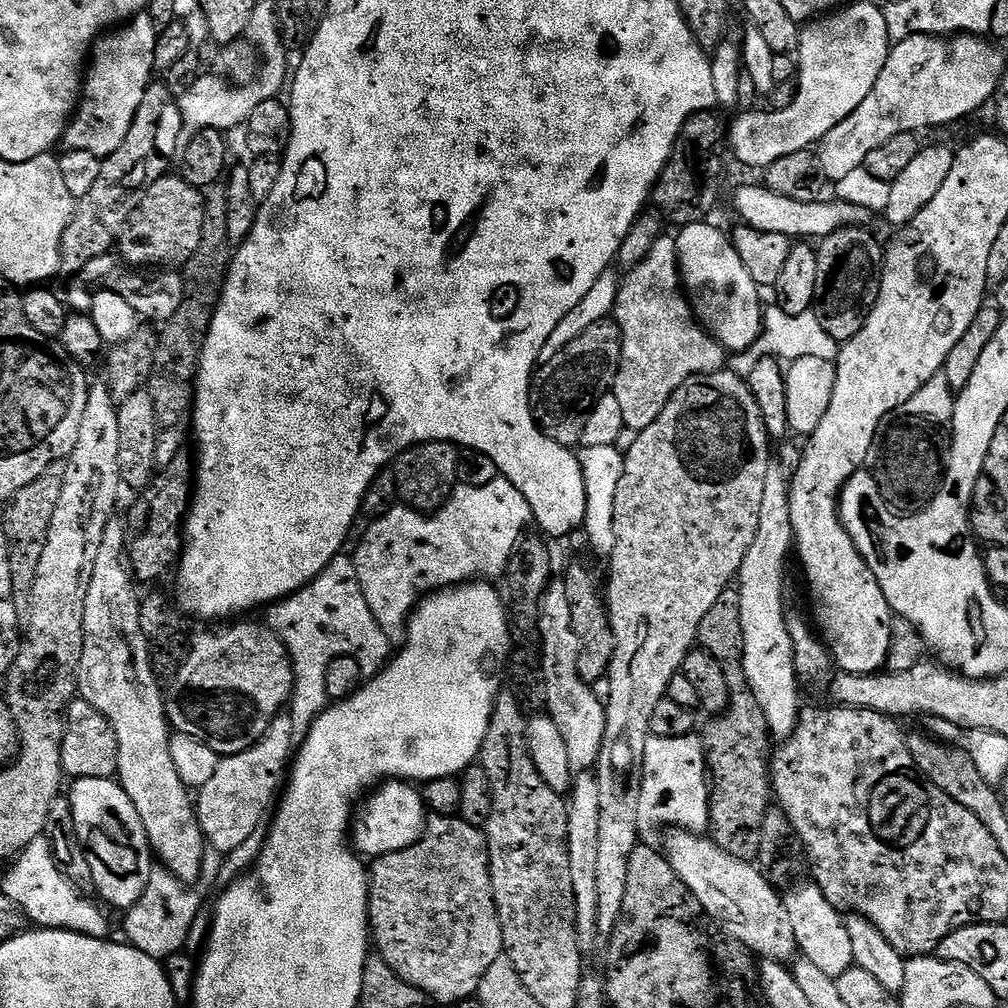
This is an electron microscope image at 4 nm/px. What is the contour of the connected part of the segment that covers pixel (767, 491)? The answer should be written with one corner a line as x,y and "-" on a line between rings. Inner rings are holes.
769,467
766,474
766,487
762,489
762,514
758,514
758,530
754,534
754,542
750,542
750,550
746,550
746,558
742,558
738,587
740,590
740,622
742,626
742,642
744,643
744,673
748,679
750,690
764,712
769,733
773,737
787,738
796,728
798,715
802,710
800,692
796,689
798,677
794,666
794,650
788,629
788,617
784,608
784,563
788,560
788,552
793,551
792,523
790,522
790,480
787,475

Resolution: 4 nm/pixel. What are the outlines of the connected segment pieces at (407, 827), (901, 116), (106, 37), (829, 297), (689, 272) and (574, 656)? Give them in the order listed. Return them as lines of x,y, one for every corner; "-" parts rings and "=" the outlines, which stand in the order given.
389,780
381,783
367,800
364,813
355,817
354,827
350,832
351,843
361,857
375,858
394,854
398,850
414,846
424,837
430,813
419,787
402,780
=
956,34
949,40
939,36
907,36
905,40
895,41
882,74
878,74
878,82
874,82
874,90
866,94
866,102
862,102
862,106
858,106
850,118
838,122
830,134
821,138
818,155
825,177
835,182
846,178
850,170
863,168
866,154
882,146
882,142
894,138
894,134
919,133
920,128
940,128
943,124
952,124
978,111
987,100
989,103
995,97
996,88
1006,70
1004,56
995,46
991,39
980,34
=
141,14
101,35
92,45
90,63
82,80
80,102
62,137
67,151
103,158
122,145
134,122
134,114
138,114
138,106
142,106
142,94
146,94
148,85
154,80
157,35
158,25
148,14
=
867,227
840,228
821,239
816,248
818,286
814,286
812,311
822,322
822,330
837,342
853,340
878,302
885,249
868,231
=
705,222
683,225
675,238
680,283
696,319
729,353
744,352
751,344
753,347
762,331
762,292
754,278
750,278
750,270
746,270
742,258
738,258
729,233
=
553,579
544,599
540,601
539,665
546,682
546,712
552,721
562,730
562,739
566,742
566,754
570,756
573,773
579,774
595,769
596,759
602,750
602,734
606,734
605,701
595,696
593,685
587,684
579,676
579,636
575,632
571,617
569,599
566,598
566,586
563,579

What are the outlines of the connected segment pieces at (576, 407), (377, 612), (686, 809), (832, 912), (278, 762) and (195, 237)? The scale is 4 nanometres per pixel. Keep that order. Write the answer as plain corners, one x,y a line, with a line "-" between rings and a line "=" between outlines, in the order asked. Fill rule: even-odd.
609,318
570,342
554,358
543,361
532,378
532,416
540,431
564,448
575,449
580,442
586,419
601,396
616,383
620,369
620,328
615,319
=
503,478
486,482
486,486
460,484
452,489
452,495
434,514
416,512
407,506
395,506
384,516
373,519
351,557
358,570
362,594
366,594
366,606
370,606
374,622
382,626
382,634
386,634
389,645
403,645
404,638
408,635
408,619
425,596
473,578
492,582
495,581
495,576
496,579
503,577
508,570
510,558
516,551
516,545
525,535
524,527
532,523
530,502
526,502
524,495
=
672,736
669,740
657,739
654,747
644,756
644,771
640,778
640,801
638,802
638,818
641,829
681,828
687,832
704,834
708,832
708,794
710,777
708,761
703,743
692,736
=
815,882
807,883
783,893
786,914
790,914
790,926
794,926
799,955
814,962
814,966
818,966
822,974
830,974
835,978
854,964
848,926
845,917
824,897
=
281,714
254,747
221,759
218,770
214,770
214,778
210,778
206,786
198,789
194,800
196,817
211,851
227,854
238,850
238,846
242,846
242,842
246,842
250,834
261,829
264,811
267,810
272,795
274,800
285,779
293,750
292,718
291,715
=
167,174
150,185
137,209
130,214
118,239
119,259
136,270
179,269
198,250
198,242
202,242
203,217
204,192
190,186
179,174

